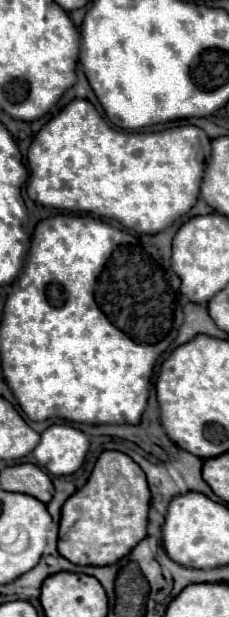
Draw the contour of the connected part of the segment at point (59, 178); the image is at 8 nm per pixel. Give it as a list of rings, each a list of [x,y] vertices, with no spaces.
[[[73,99],[55,119],[43,125],[29,147],[27,163],[31,169],[31,179],[27,185],[27,195],[45,207],[89,211],[97,217],[117,219],[121,225],[139,233],[159,233],[195,205],[205,157],[207,151],[211,151],[209,143],[211,139],[207,133],[195,125],[171,127],[157,133],[115,131],[103,121],[87,99]]]

